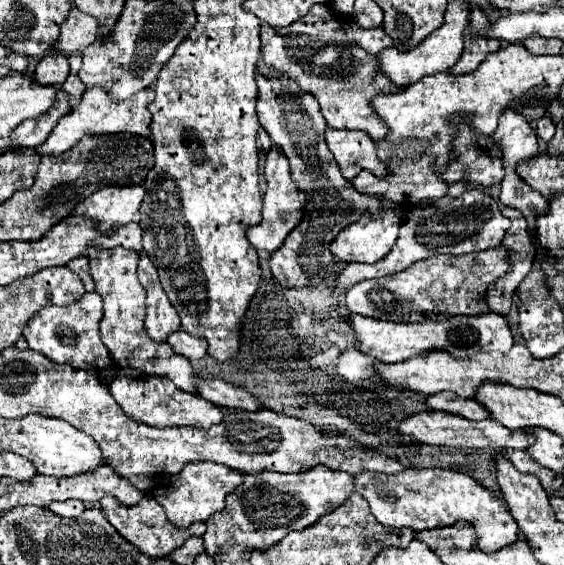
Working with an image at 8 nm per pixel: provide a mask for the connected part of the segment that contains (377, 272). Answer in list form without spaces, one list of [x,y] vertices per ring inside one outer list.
[[[474,188],[462,194],[460,198],[438,198],[438,200],[426,200],[424,208],[414,208],[414,218],[406,220],[400,226],[398,242],[392,246],[392,250],[374,264],[348,264],[342,274],[336,278],[336,290],[334,294],[340,294],[354,286],[356,282],[368,280],[368,278],[382,278],[390,274],[398,274],[406,270],[410,264],[418,260],[426,260],[434,254],[468,254],[468,252],[480,252],[494,246],[500,246],[506,230],[510,228],[510,220],[502,216],[498,202],[484,194],[482,190]]]

